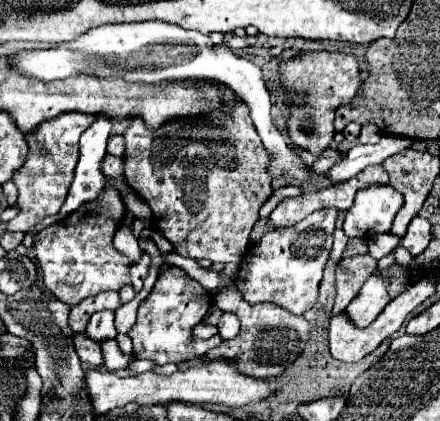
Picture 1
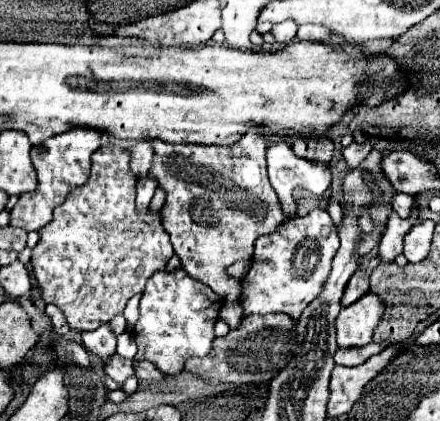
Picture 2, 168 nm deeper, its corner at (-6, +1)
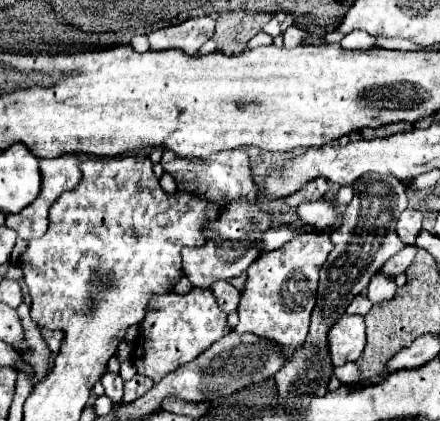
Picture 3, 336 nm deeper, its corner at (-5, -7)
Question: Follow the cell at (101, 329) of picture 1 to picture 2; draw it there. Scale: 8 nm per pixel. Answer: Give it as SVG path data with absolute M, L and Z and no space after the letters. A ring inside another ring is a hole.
M101 326L99 330L81 334L81 344L103 364L109 364L111 356L115 354L115 342L117 342L117 336L111 332L109 326Z

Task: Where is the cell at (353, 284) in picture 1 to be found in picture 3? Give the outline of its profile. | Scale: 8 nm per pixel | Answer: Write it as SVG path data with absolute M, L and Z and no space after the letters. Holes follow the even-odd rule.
M358 294L358 296L350 302L350 306L346 308L346 314L360 314L360 316L364 316L370 308L372 308L370 298L366 298L364 294Z

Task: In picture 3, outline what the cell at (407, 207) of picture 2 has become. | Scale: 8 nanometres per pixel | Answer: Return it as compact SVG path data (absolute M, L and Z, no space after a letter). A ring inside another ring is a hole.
M406 208L396 222L396 234L406 244L414 244L414 238L418 236L420 228L422 228L422 212L416 208Z

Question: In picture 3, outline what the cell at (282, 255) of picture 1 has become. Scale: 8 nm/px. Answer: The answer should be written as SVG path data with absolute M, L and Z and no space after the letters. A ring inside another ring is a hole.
M318 230L306 232L290 240L282 248L262 252L256 262L248 268L246 288L238 306L240 322L234 330L240 334L254 332L262 338L276 340L282 344L286 356L292 356L308 334L310 312L316 304L318 272L332 248L334 244L330 242L330 232Z

